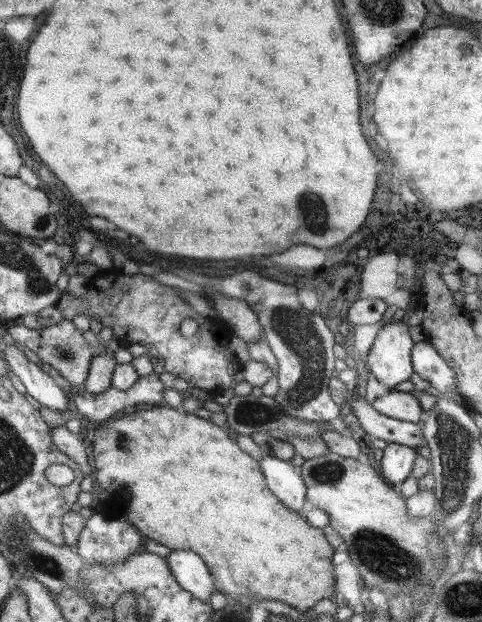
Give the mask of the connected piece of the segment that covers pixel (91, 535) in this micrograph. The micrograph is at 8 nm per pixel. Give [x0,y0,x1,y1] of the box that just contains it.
[77,514,143,565]

